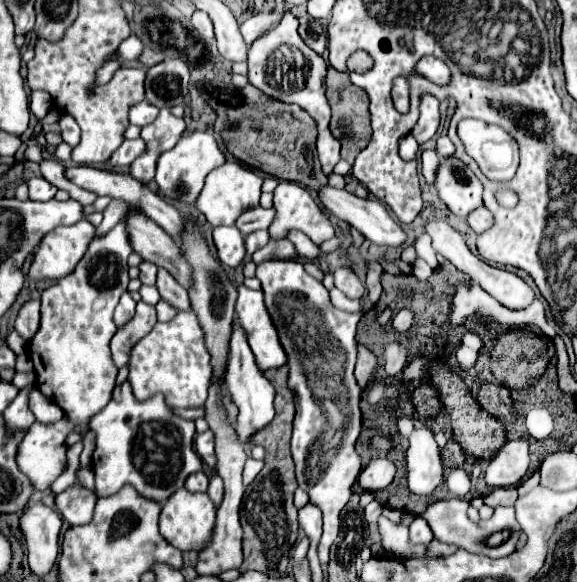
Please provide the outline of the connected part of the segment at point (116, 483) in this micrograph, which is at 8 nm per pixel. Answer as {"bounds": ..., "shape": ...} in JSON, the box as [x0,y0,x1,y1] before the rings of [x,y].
{"bounds":[90,381,202,503],"shape":[[[128,381],[116,385],[108,405],[92,417],[90,429],[96,433],[92,469],[98,497],[110,497],[124,485],[132,485],[142,497],[160,503],[184,487],[188,475],[202,471],[202,461],[192,449],[194,421],[172,413],[160,393],[146,401],[136,401]]]}

